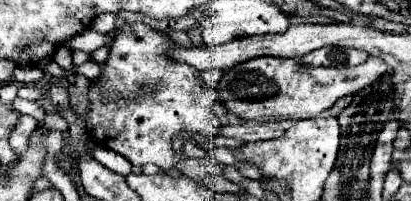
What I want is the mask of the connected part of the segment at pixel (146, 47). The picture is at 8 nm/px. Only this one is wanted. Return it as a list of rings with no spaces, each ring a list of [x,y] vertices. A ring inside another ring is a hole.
[[[133,23],[129,27],[121,27],[111,45],[107,67],[97,78],[97,85],[93,83],[91,91],[89,91],[91,113],[89,113],[89,119],[85,121],[85,125],[87,125],[91,139],[97,145],[107,147],[107,149],[117,151],[119,155],[127,157],[135,167],[153,163],[161,169],[171,169],[177,161],[183,159],[183,153],[175,153],[171,147],[171,137],[177,131],[187,129],[187,131],[203,133],[205,137],[215,137],[221,127],[221,121],[217,119],[217,115],[213,111],[213,105],[215,105],[213,95],[207,91],[201,73],[191,65],[175,63],[175,61],[167,59],[165,53],[167,53],[167,47],[171,47],[171,45],[173,45],[173,41],[169,41],[159,31],[155,31],[143,23]],[[141,85],[151,85],[157,91],[151,95],[141,95],[139,93]],[[104,93],[109,93],[109,103],[103,97]]]

